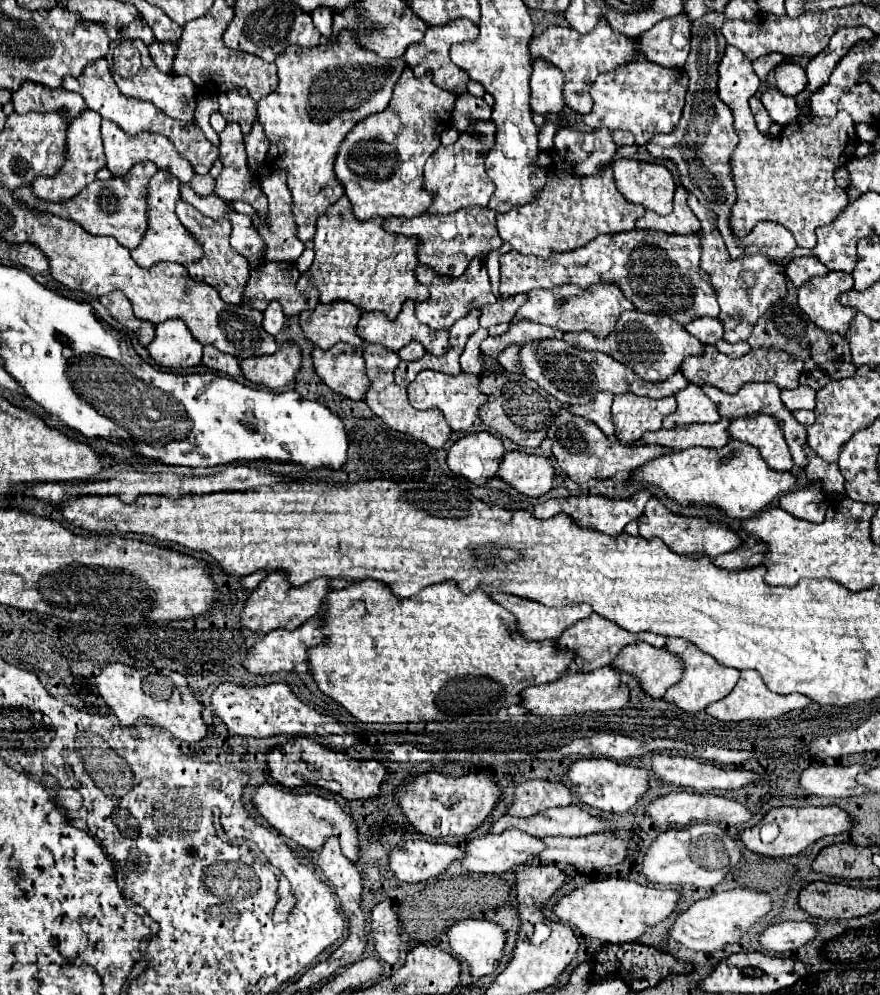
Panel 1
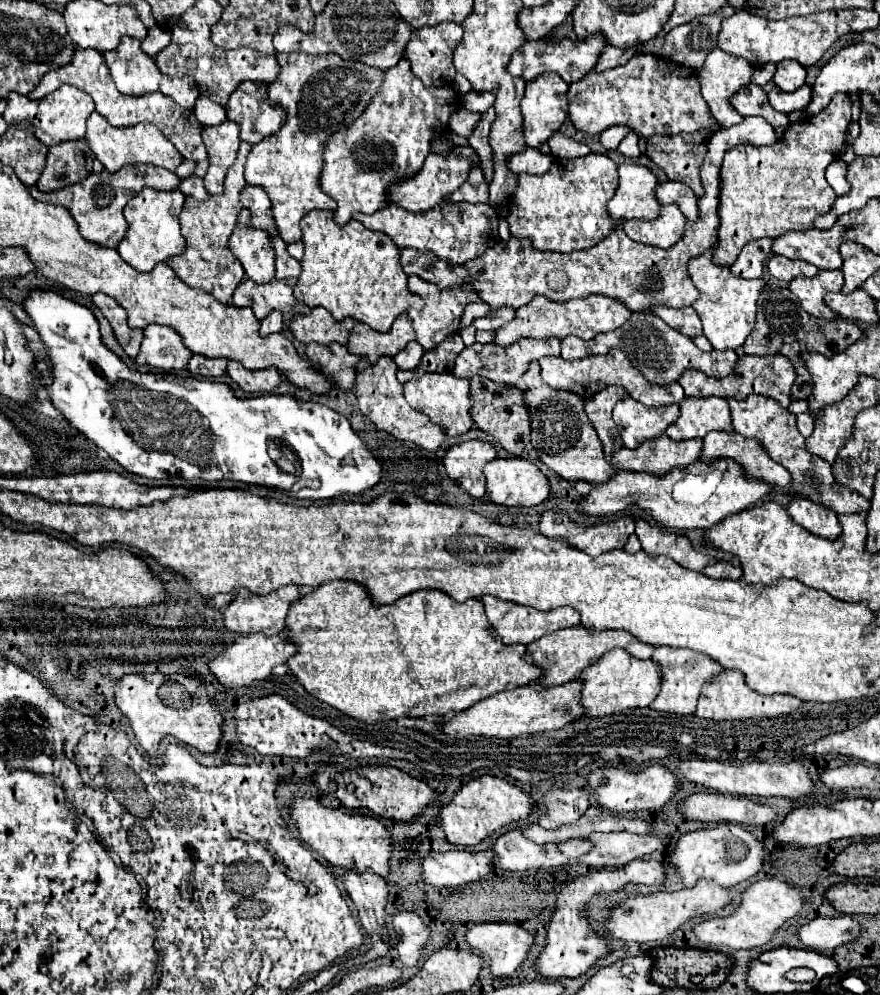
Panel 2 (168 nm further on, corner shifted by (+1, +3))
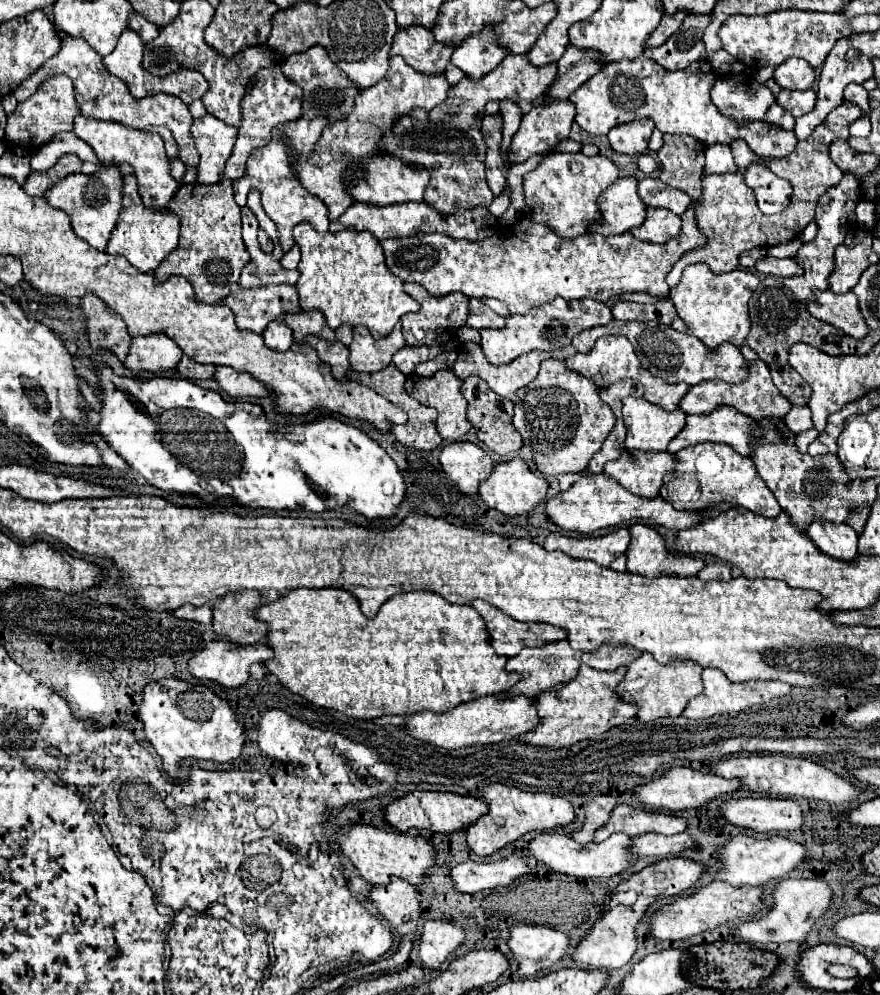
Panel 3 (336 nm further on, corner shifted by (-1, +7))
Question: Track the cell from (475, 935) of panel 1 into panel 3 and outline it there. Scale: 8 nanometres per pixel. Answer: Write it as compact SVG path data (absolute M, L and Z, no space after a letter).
M537 924L511 926L507 938L507 946L517 964L517 974L523 978L551 968L565 954L567 944L567 934Z

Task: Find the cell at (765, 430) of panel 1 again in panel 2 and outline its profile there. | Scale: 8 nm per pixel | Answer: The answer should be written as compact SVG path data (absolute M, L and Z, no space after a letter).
M709 432L703 438L699 460L705 464L713 464L715 460L725 460L725 458L735 460L745 470L747 478L763 480L779 488L791 482L789 472L781 464L771 462L767 452L763 452L763 448L759 448L759 444L755 444L753 440L747 440L737 432L729 434Z

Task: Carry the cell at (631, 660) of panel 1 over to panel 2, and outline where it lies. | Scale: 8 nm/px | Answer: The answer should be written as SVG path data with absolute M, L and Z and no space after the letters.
M621 648L605 652L597 662L585 668L577 680L583 682L583 692L579 696L585 708L583 718L603 718L633 708L645 708L659 694L659 672L655 672L655 664L649 660L635 660Z

